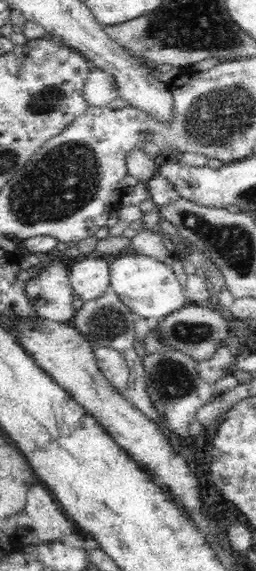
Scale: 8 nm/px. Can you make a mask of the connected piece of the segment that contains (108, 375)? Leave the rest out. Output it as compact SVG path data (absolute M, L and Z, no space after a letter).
M97 346L94 350L96 363L104 377L120 392L128 383L129 367L125 357L111 347Z

